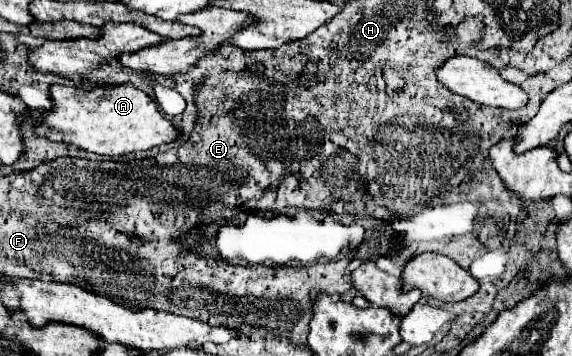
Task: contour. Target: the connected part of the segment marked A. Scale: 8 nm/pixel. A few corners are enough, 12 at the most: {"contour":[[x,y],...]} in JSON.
{"contour":[[132,84],[50,86],[32,132],[102,156],[178,136]]}

